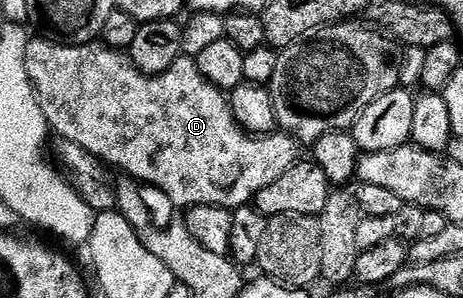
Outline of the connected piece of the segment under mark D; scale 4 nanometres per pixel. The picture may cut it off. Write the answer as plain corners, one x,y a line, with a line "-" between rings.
49,37
37,38
32,40
31,43
25,44
26,72
34,87
34,95
38,98
38,104
44,113
49,130
55,136
76,141
76,145
84,145
84,149
88,149
88,153
92,153
97,159
103,159
106,164
119,172
122,170
123,176
137,179
139,184
142,185
151,183
152,186
159,187
176,206
182,207
181,209
192,207
228,207
233,209
253,204
255,197
260,193
260,189
272,185
272,181
276,181
276,177
284,177
284,173
288,173
288,169
292,169
300,162
300,155
298,155
300,144
293,135
271,133
261,136
251,135
250,132
245,131
236,121
234,110
230,108
227,92
220,90
216,85
212,85
212,81
208,81
204,77
204,73
200,73
198,64
193,58
179,57
166,72
159,75
146,75
136,67
129,54
115,51
114,48
107,47
101,42
73,44
59,43

